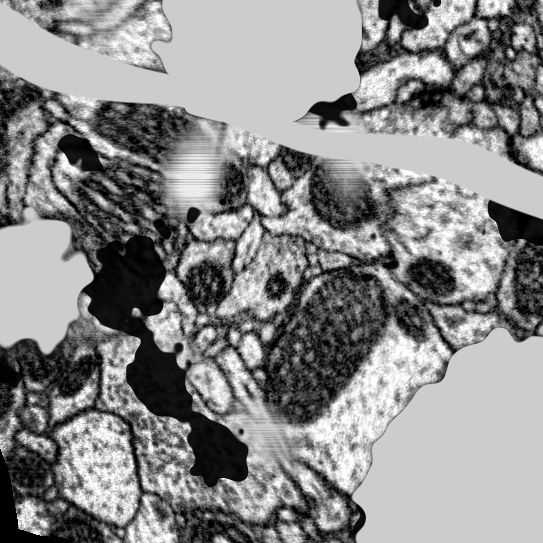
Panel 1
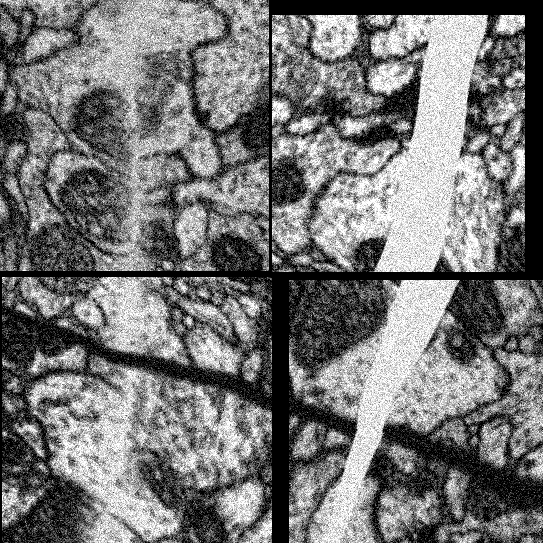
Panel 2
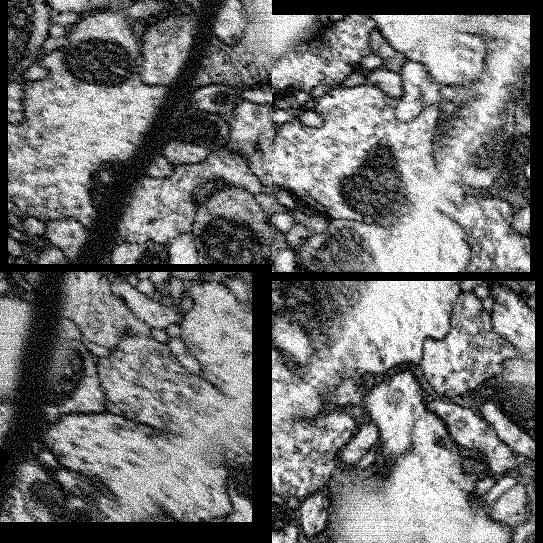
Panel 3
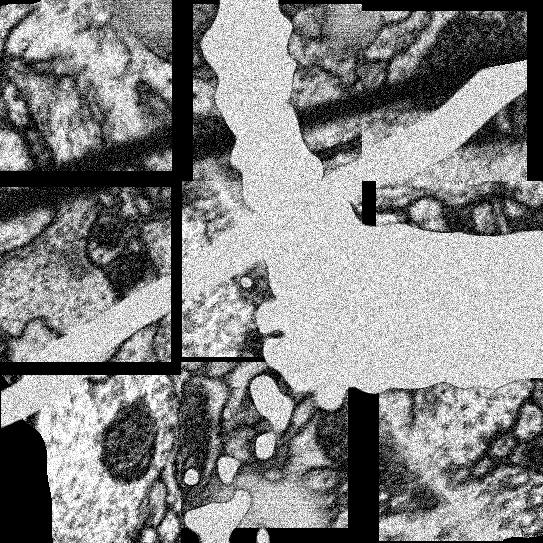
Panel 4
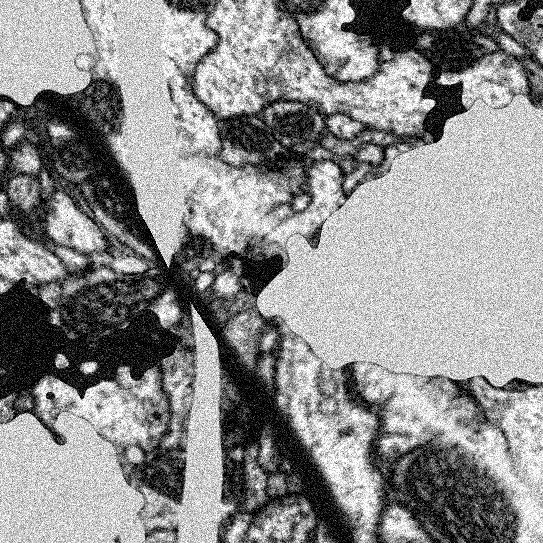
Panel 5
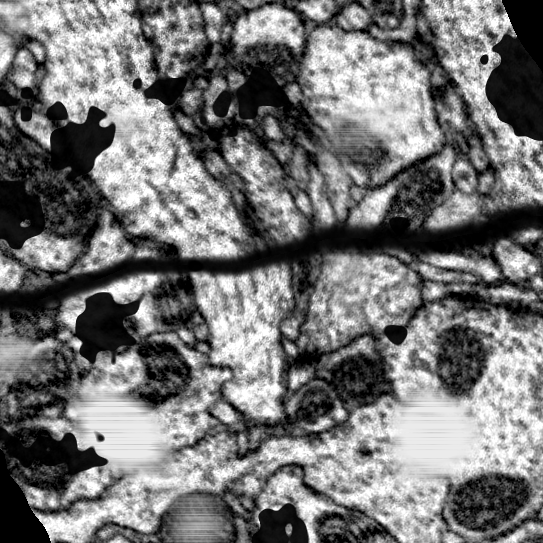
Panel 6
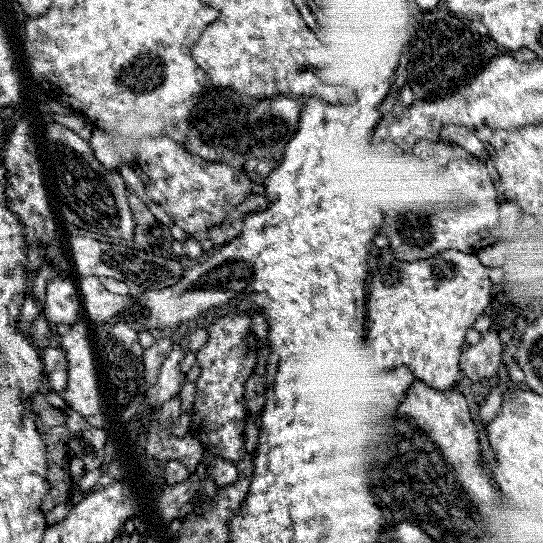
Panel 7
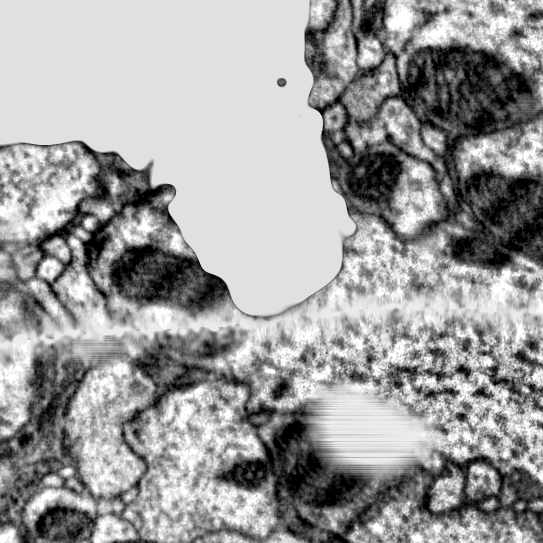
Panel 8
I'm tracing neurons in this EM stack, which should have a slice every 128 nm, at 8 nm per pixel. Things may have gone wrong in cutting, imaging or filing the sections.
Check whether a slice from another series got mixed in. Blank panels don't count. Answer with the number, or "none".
8

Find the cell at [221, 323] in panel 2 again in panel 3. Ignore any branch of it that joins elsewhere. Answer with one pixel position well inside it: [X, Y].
[154, 315]

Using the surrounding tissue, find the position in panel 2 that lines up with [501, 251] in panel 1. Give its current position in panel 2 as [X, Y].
[486, 260]

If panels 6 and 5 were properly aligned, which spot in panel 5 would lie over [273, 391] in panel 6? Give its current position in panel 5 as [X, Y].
[320, 156]

